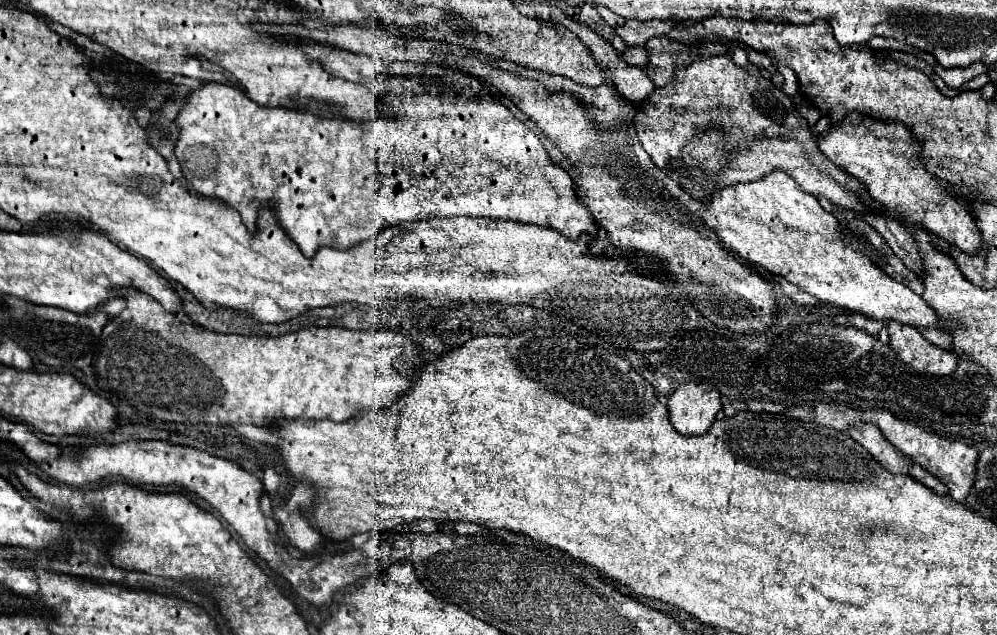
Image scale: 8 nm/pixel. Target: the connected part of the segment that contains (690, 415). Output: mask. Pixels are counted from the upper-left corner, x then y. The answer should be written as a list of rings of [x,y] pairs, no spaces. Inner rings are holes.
[[[682,383],[668,399],[670,423],[682,435],[706,433],[720,409],[720,393],[708,383]]]

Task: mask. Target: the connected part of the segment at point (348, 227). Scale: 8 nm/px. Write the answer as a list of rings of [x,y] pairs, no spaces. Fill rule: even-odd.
[[[292,25],[292,29],[296,29],[296,37],[338,47],[332,49],[322,45],[308,45],[306,53],[312,59],[324,61],[326,69],[336,71],[336,75],[342,79],[374,85],[370,91],[378,97],[382,85],[382,99],[390,107],[394,106],[400,117],[404,117],[402,123],[396,125],[386,121],[384,113],[381,113],[378,117],[380,127],[388,127],[388,131],[384,131],[384,135],[372,135],[372,123],[348,123],[284,107],[264,107],[248,99],[234,85],[208,83],[196,89],[190,95],[188,105],[180,109],[180,115],[176,119],[176,123],[180,125],[180,139],[174,153],[178,157],[182,175],[190,183],[190,189],[200,197],[218,199],[236,209],[250,233],[258,231],[258,211],[268,205],[286,235],[300,247],[302,255],[312,259],[320,247],[348,249],[366,239],[372,239],[376,233],[380,233],[380,229],[396,227],[406,221],[412,223],[412,211],[408,211],[408,207],[404,207],[404,211],[392,211],[392,199],[388,199],[388,203],[380,207],[380,191],[376,191],[376,179],[380,179],[380,171],[384,171],[384,167],[388,167],[388,171],[400,171],[400,163],[408,163],[408,167],[412,167],[412,171],[416,171],[420,179],[436,183],[436,187],[432,187],[432,217],[464,215],[534,223],[558,229],[570,239],[578,239],[582,233],[596,233],[592,213],[578,199],[570,175],[552,163],[538,135],[528,127],[528,123],[518,119],[514,111],[502,101],[502,97],[496,97],[490,89],[486,89],[480,79],[447,68],[446,63],[436,64],[438,57],[430,51],[430,45],[426,41],[398,37],[388,31],[370,27],[364,29],[356,25],[324,29],[304,29],[302,25]]]

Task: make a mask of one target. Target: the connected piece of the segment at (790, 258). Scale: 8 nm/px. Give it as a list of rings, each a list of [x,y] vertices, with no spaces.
[[[772,171],[754,183],[716,191],[712,203],[702,207],[698,217],[716,231],[724,247],[772,275],[786,277],[820,301],[852,309],[870,319],[894,319],[912,327],[940,327],[942,323],[920,295],[888,277],[868,255],[854,247],[850,243],[852,233],[782,171]]]

